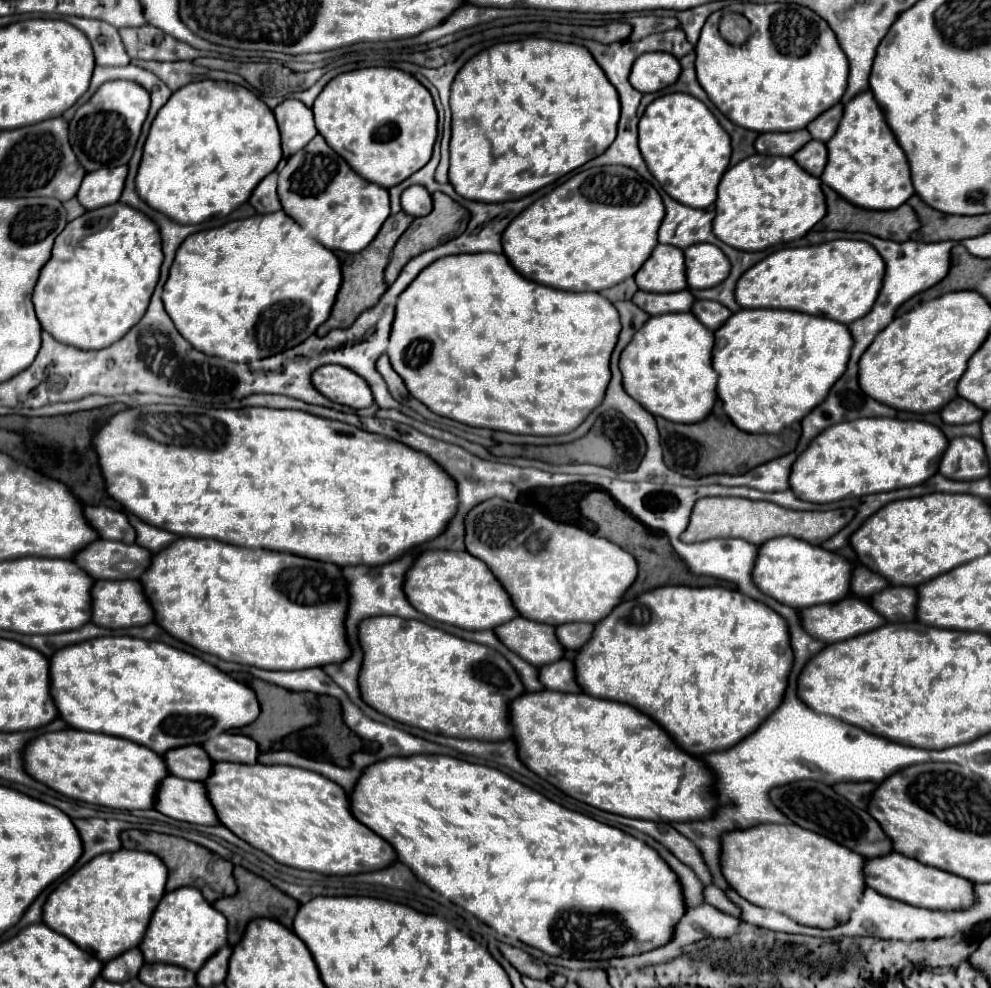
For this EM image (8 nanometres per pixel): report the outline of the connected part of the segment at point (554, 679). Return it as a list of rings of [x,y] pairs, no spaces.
[[[558,659],[558,663],[550,663],[550,667],[538,667],[538,679],[546,689],[580,693],[580,687],[574,679],[574,665],[568,659]]]

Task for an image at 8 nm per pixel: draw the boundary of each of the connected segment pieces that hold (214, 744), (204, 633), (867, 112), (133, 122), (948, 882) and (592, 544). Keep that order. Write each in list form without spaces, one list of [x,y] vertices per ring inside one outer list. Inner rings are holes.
[[[222,733],[210,739],[210,743],[204,743],[202,747],[214,761],[232,761],[232,763],[252,765],[256,763],[256,757],[258,757],[256,741],[244,735],[234,735],[234,733]]]
[[[178,537],[154,555],[150,571],[138,581],[154,609],[154,623],[178,641],[224,661],[260,669],[308,669],[340,663],[350,655],[344,633],[348,595],[346,581],[338,569],[340,567],[334,563],[304,559],[290,553],[246,549],[216,539]]]
[[[870,91],[856,95],[844,105],[844,117],[826,147],[828,163],[820,179],[852,205],[872,211],[890,211],[904,205],[916,193],[906,155],[896,143],[884,121],[884,113]]]
[[[116,79],[104,83],[88,103],[84,103],[70,121],[70,145],[86,171],[100,167],[126,165],[134,153],[142,125],[148,117],[150,93],[138,83]]]
[[[890,853],[890,855],[878,857],[878,859],[866,859],[864,883],[866,883],[866,887],[878,891],[880,895],[888,895],[888,897],[904,901],[908,905],[926,907],[926,909],[968,909],[974,901],[970,881],[966,881],[958,875],[952,875],[948,871],[926,867],[900,853]]]
[[[498,497],[486,499],[470,509],[464,529],[466,551],[490,567],[510,595],[514,609],[526,619],[552,617],[536,621],[554,627],[568,621],[600,621],[620,603],[620,597],[638,573],[636,561],[628,551],[580,527],[554,523],[530,505],[510,503]],[[536,531],[548,531],[550,539],[542,551],[532,553],[526,549],[526,539]]]

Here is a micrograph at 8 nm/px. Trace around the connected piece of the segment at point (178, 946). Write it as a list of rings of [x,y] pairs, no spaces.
[[[180,887],[162,895],[140,943],[140,951],[146,963],[172,963],[198,971],[204,961],[226,943],[226,917],[216,911],[196,887]]]

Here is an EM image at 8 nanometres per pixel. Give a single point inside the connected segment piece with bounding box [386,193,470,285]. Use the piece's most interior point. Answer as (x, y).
(448, 219)

